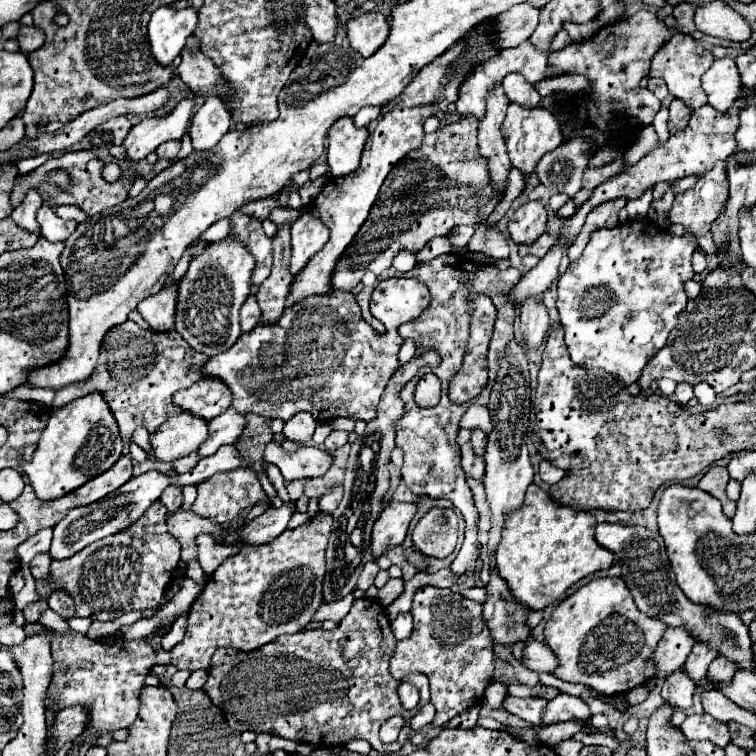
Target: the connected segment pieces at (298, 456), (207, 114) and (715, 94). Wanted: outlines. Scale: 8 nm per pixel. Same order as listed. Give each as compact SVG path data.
M276 441L266 445L264 459L274 463L288 482L322 477L332 465L332 457L318 447L308 445L308 447L302 447L294 453L286 453L280 447L280 443L276 443Z
M214 95L206 97L206 103L194 113L192 125L188 129L194 149L214 147L220 141L220 137L230 131L230 121L232 117L226 111L224 103Z
M730 57L716 59L712 67L702 75L702 89L706 91L708 103L714 109L718 111L730 109L742 91L740 73L736 69L734 59Z

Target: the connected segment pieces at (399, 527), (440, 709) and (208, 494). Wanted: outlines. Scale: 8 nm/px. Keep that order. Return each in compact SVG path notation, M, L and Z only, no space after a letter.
M392 501L376 519L372 531L372 557L378 559L390 547L400 547L404 543L408 525L416 513L416 503L398 503Z
M420 589L414 595L412 615L414 631L408 639L396 643L390 673L394 679L404 679L408 673L424 673L430 679L432 705L436 707L432 727L442 727L464 709L482 701L482 693L494 673L492 637L482 617L482 605L450 589Z
M234 469L234 471L224 471L224 473L216 473L214 477L210 477L208 481L202 481L198 485L198 499L192 505L192 511L216 521L216 523L228 523L232 521L238 513L242 513L244 509L266 501L266 495L262 491L262 485L258 481L258 477L254 475L254 471L250 469Z

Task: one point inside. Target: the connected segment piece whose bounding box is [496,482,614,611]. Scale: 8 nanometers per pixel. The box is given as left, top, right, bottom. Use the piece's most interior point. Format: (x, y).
(545, 548)

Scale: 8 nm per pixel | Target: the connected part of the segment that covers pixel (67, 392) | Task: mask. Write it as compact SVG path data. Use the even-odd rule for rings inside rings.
M126 321L124 325L118 325L106 333L94 373L86 381L76 381L74 385L58 389L52 407L58 409L74 399L98 391L108 403L120 427L122 441L130 443L136 427L142 425L152 433L168 417L182 413L172 403L172 395L178 389L190 387L198 379L202 379L204 377L202 365L206 361L208 357L204 353L194 351L182 337L178 337L176 331L170 333L144 331L134 321Z

